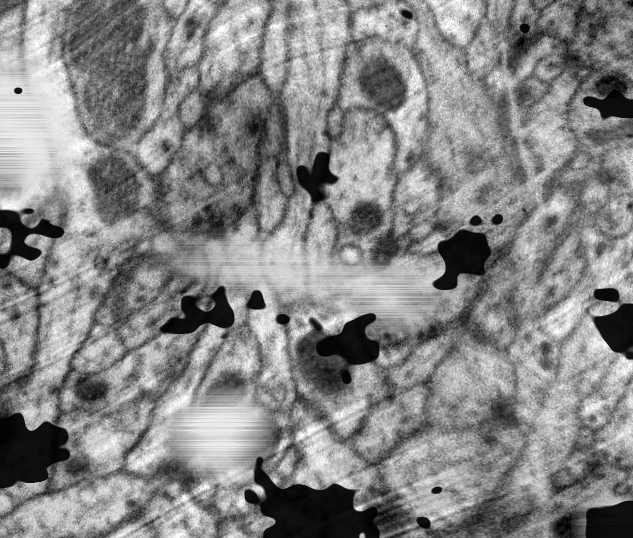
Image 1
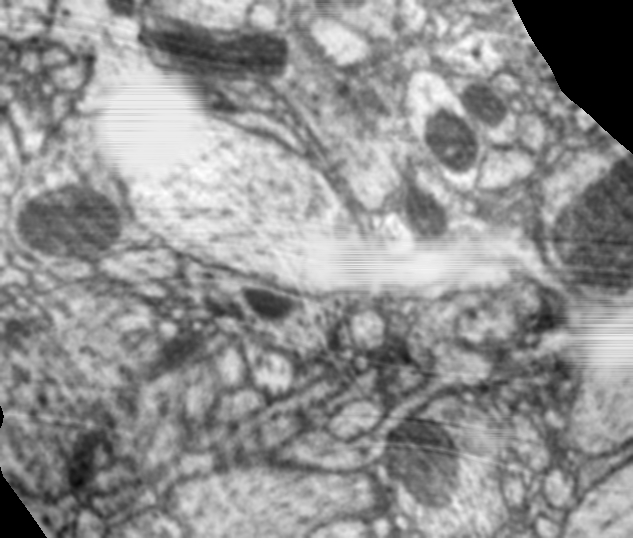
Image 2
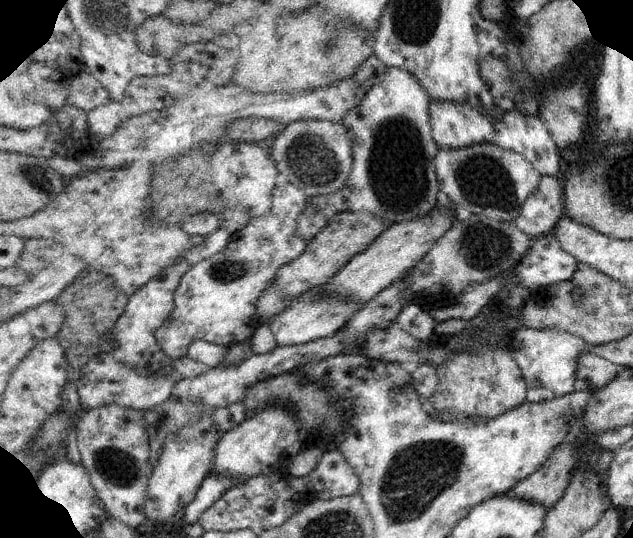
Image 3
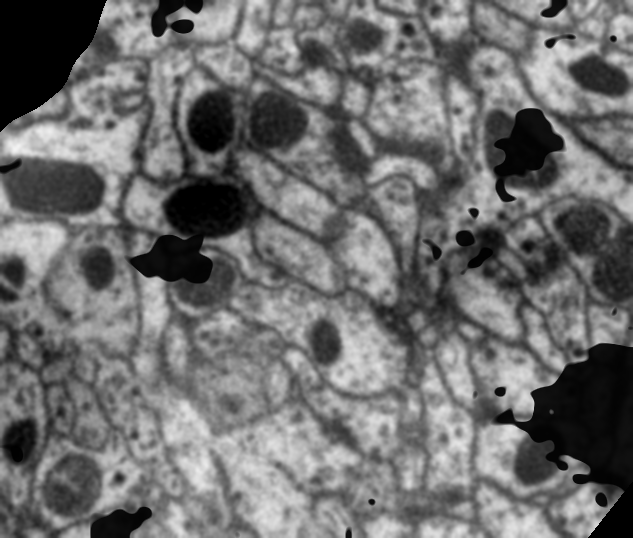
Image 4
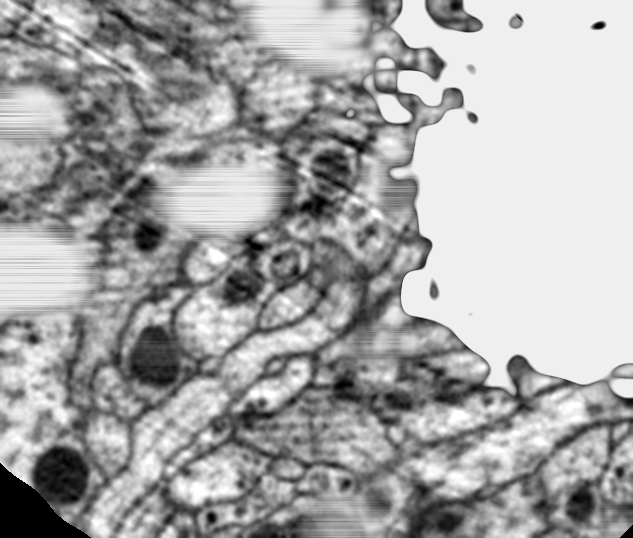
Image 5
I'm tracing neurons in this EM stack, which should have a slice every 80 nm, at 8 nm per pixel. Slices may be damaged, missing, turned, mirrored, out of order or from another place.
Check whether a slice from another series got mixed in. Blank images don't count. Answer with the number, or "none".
2

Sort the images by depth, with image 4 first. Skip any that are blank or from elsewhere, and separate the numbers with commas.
4, 3, 1, 5

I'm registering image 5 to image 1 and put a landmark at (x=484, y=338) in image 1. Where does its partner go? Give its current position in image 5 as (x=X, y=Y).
(x=257, y=103)

